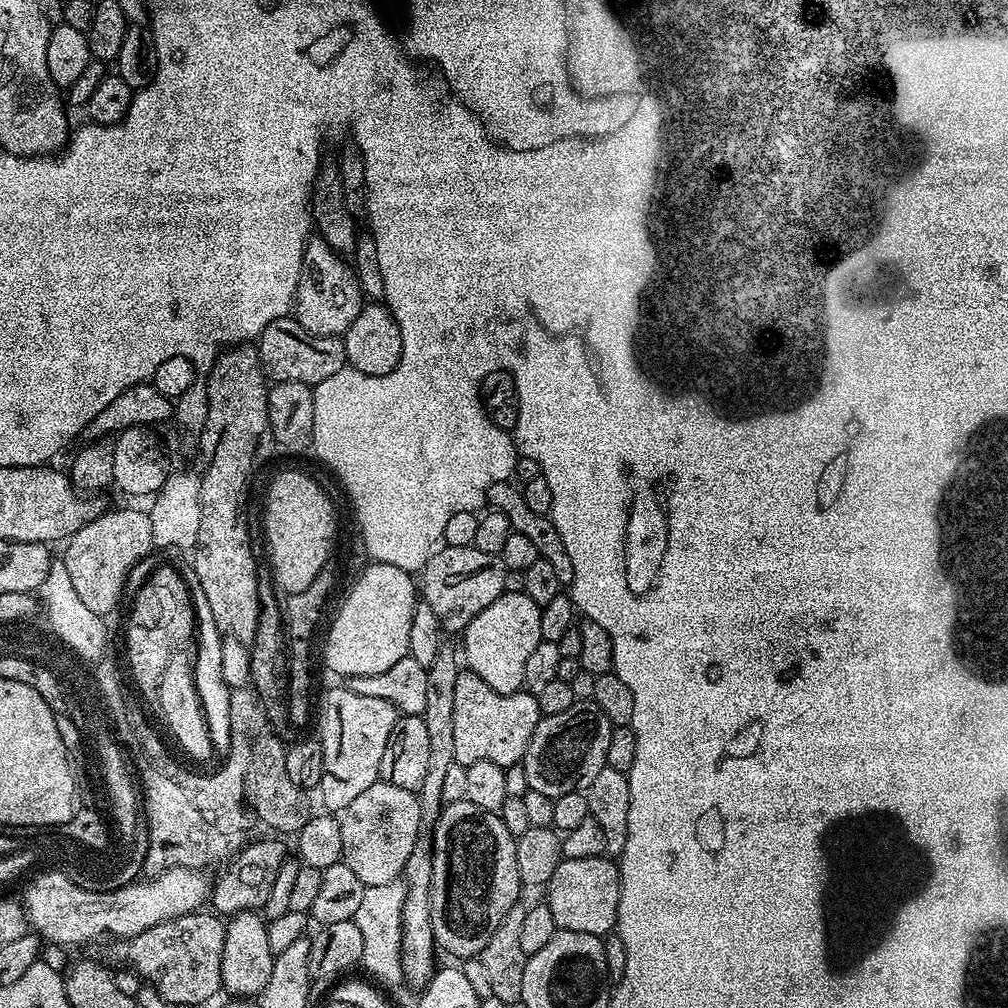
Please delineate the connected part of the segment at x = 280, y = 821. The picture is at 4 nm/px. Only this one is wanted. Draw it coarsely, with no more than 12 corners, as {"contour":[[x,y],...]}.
{"contour":[[255,737],[247,803],[273,833],[295,834],[310,809],[290,782],[285,741]]}

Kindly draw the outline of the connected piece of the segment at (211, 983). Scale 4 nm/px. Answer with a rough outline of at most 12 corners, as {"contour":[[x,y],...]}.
{"contour":[[191,912],[105,943],[170,1006],[222,988],[225,921]]}

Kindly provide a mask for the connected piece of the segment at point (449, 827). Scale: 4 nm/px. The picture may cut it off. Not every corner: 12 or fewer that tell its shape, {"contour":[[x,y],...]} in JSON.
{"contour":[[468,799],[431,832],[437,949],[479,957],[521,899],[516,837]]}

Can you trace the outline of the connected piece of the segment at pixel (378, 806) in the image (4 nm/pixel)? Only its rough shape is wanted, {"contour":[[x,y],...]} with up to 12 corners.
{"contour":[[377,782],[339,813],[364,885],[403,877],[422,836],[416,792]]}

